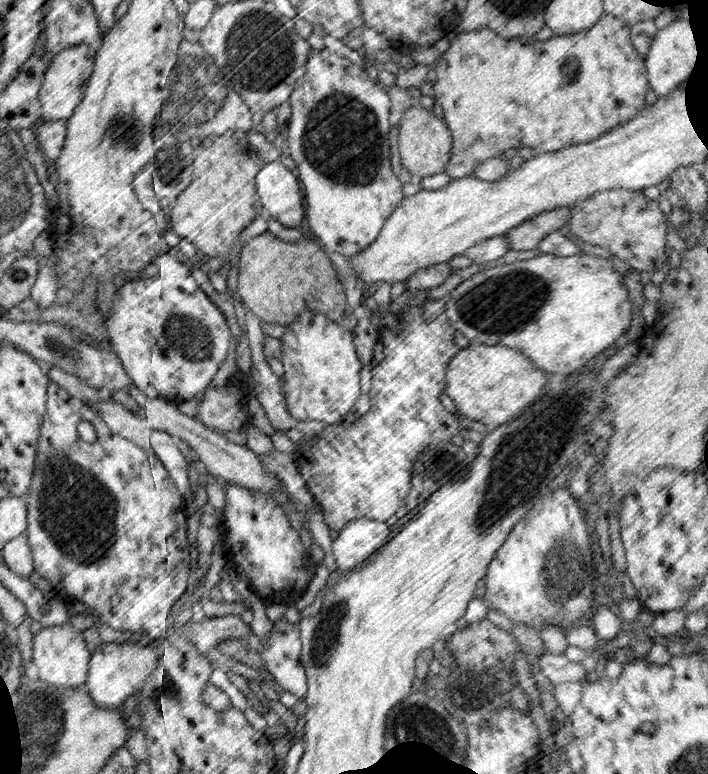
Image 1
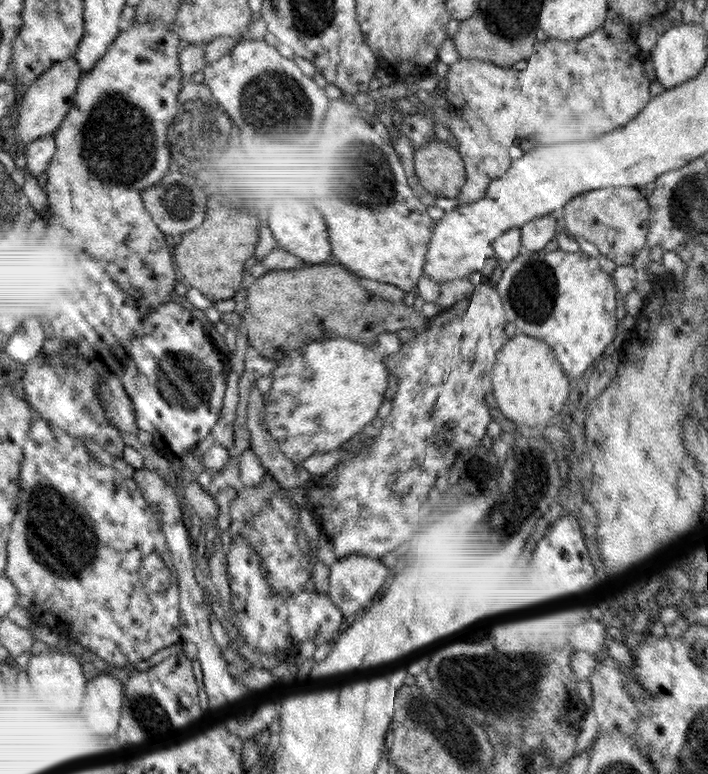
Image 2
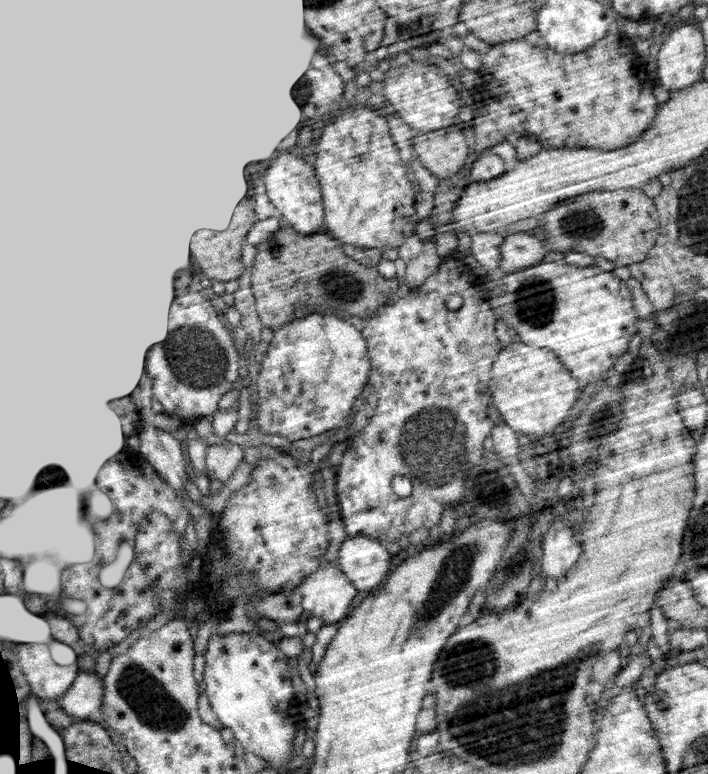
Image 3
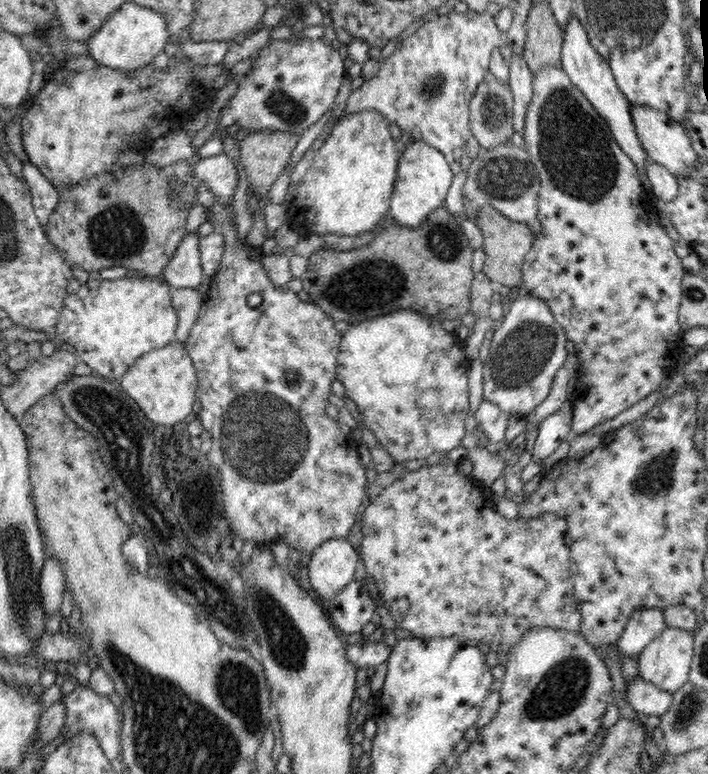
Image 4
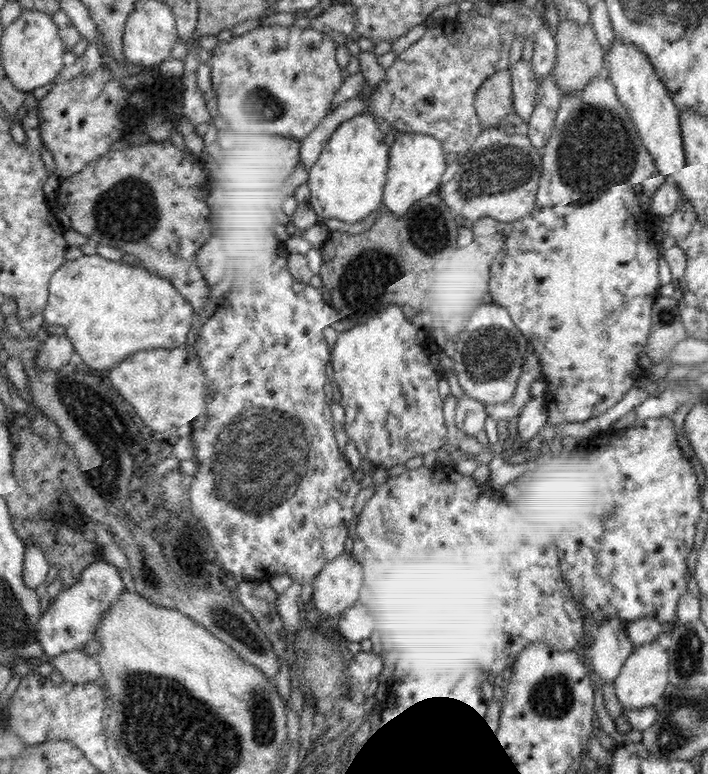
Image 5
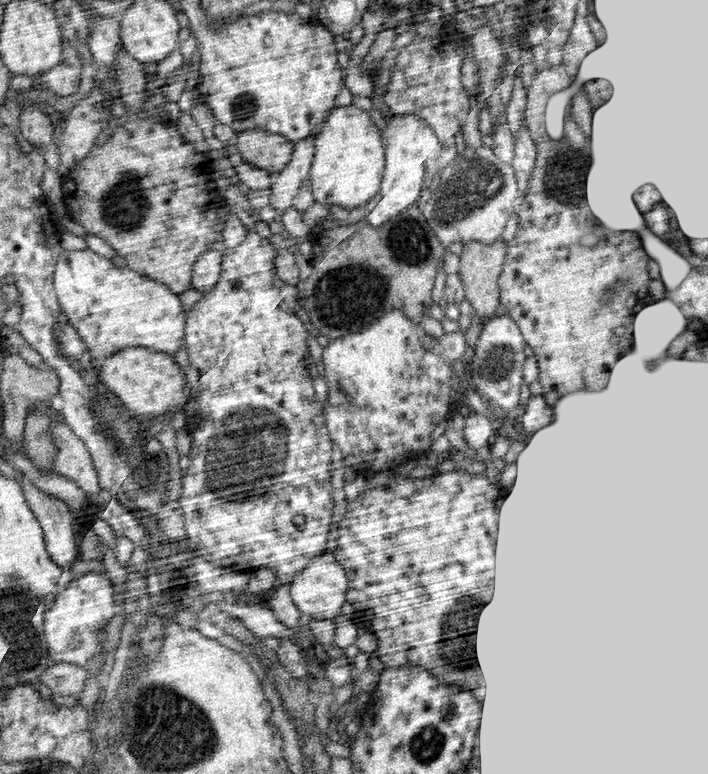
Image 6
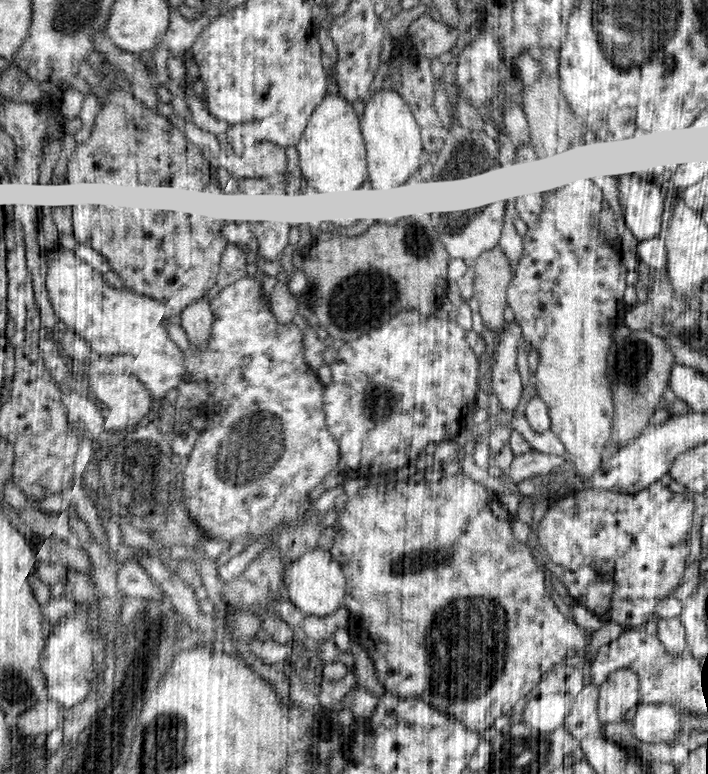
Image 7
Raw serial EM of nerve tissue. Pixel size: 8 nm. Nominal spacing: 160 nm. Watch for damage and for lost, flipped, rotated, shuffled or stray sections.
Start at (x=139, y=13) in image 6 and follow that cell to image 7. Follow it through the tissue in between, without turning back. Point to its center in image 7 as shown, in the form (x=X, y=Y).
(x=138, y=17)

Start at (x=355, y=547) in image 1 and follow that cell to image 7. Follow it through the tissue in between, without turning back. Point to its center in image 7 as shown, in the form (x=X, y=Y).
(x=314, y=583)

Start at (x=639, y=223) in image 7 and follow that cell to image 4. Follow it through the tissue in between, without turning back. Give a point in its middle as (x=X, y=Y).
(x=591, y=75)

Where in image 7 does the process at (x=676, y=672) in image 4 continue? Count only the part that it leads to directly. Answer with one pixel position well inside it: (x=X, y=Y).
(x=618, y=693)

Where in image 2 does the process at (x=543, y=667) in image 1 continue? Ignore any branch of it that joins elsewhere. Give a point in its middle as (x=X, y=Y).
(x=592, y=637)

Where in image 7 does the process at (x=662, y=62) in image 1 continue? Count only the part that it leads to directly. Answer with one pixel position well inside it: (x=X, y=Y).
(x=5, y=16)

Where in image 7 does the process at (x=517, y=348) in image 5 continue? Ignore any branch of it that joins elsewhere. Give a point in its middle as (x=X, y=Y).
(x=506, y=384)

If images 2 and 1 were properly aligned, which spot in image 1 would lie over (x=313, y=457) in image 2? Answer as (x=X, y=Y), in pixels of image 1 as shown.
(x=313, y=426)

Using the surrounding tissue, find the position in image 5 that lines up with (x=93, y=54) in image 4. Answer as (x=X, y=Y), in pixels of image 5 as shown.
(x=117, y=41)

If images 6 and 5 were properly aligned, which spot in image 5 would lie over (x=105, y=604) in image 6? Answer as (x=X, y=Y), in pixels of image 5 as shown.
(x=103, y=600)

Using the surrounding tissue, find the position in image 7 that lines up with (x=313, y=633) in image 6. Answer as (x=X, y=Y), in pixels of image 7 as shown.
(x=312, y=632)

